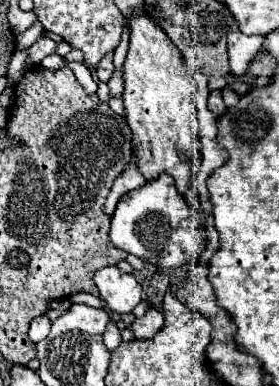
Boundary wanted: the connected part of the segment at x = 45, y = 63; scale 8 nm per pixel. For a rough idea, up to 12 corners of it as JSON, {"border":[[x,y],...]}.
{"border":[[47,55],[41,67],[57,71],[61,67],[73,67],[61,55]]}

